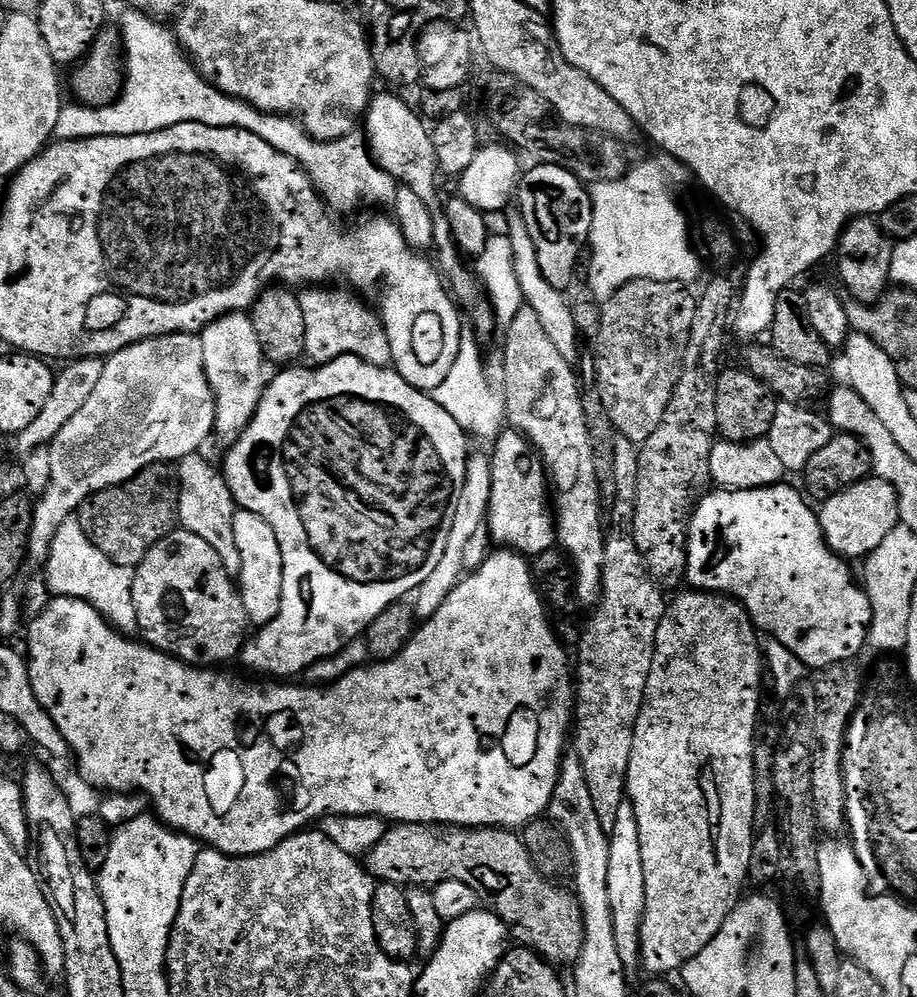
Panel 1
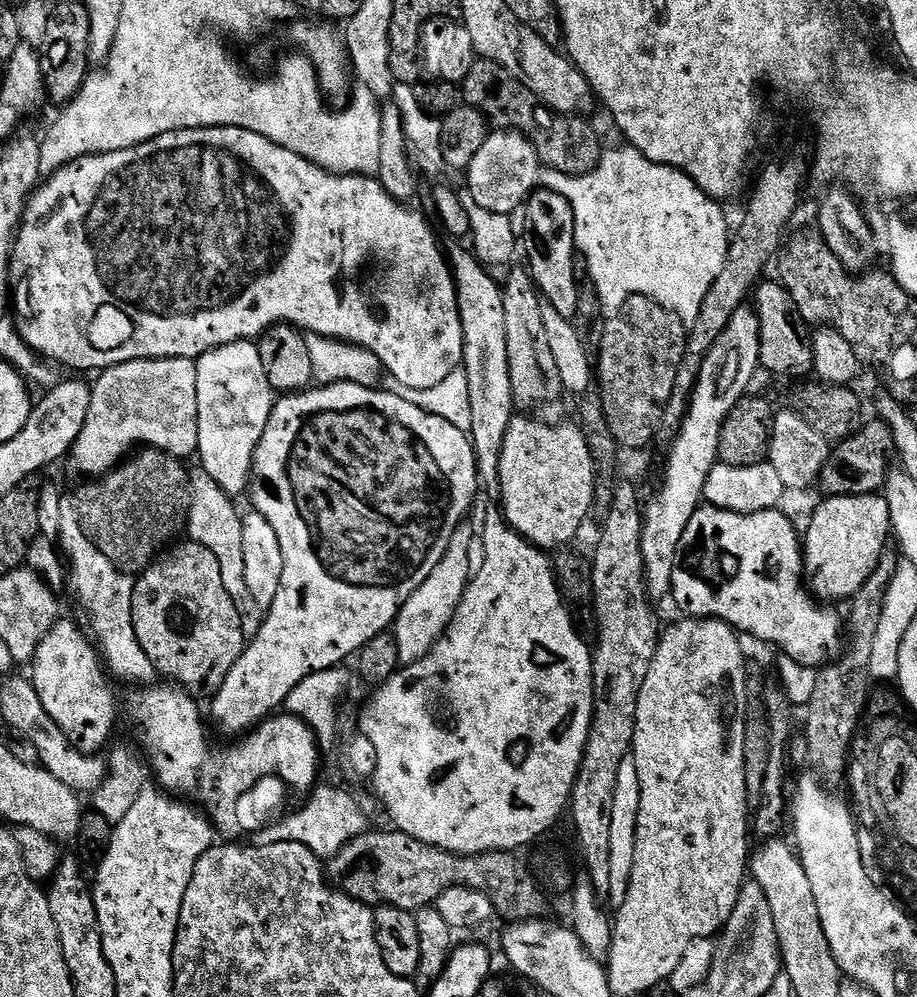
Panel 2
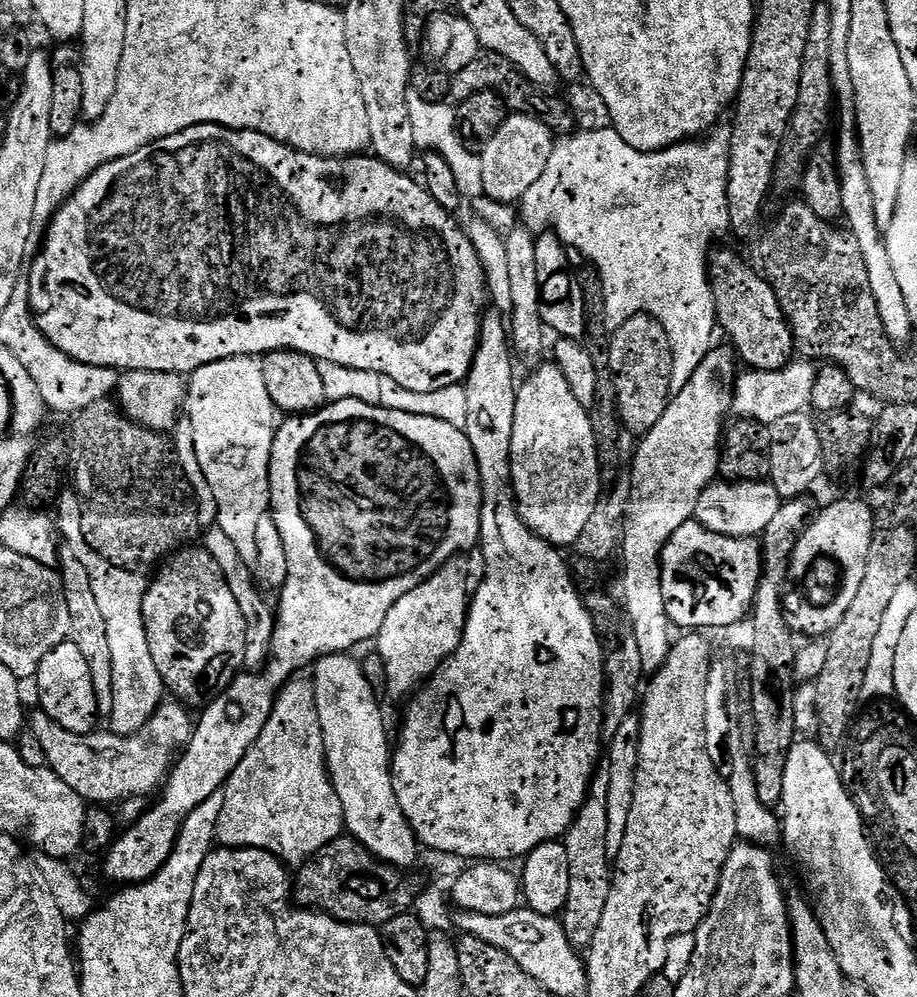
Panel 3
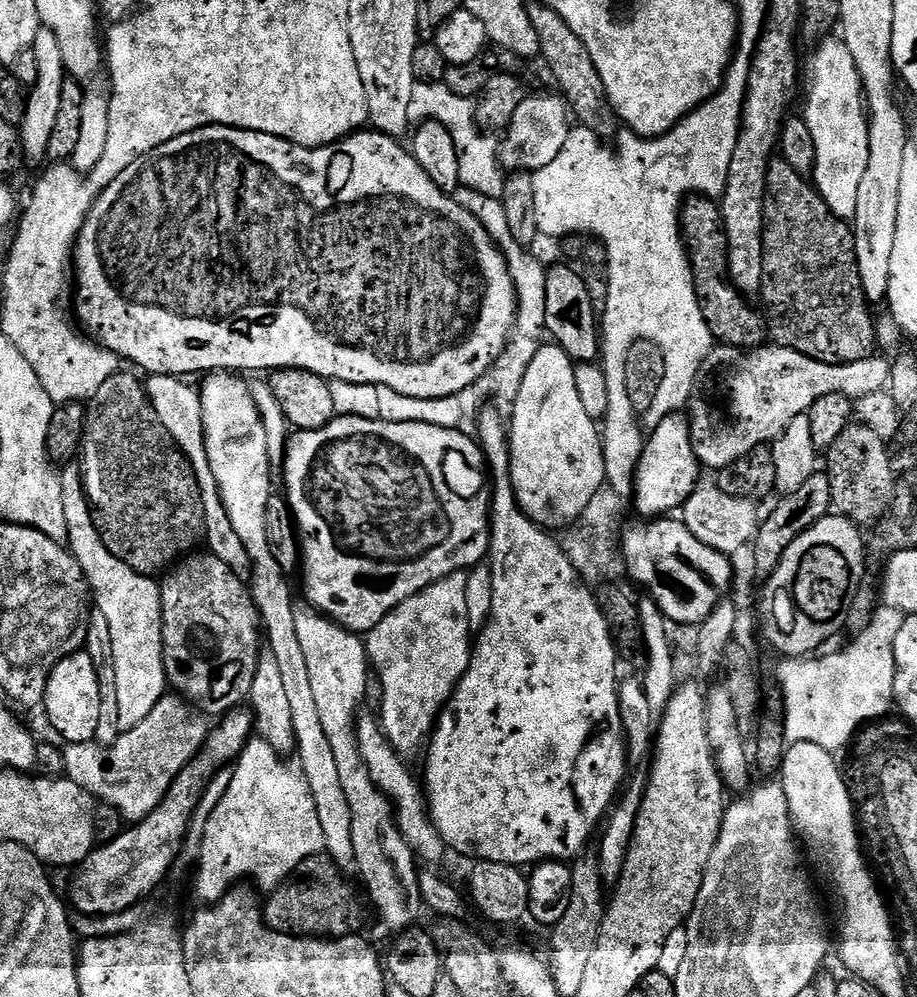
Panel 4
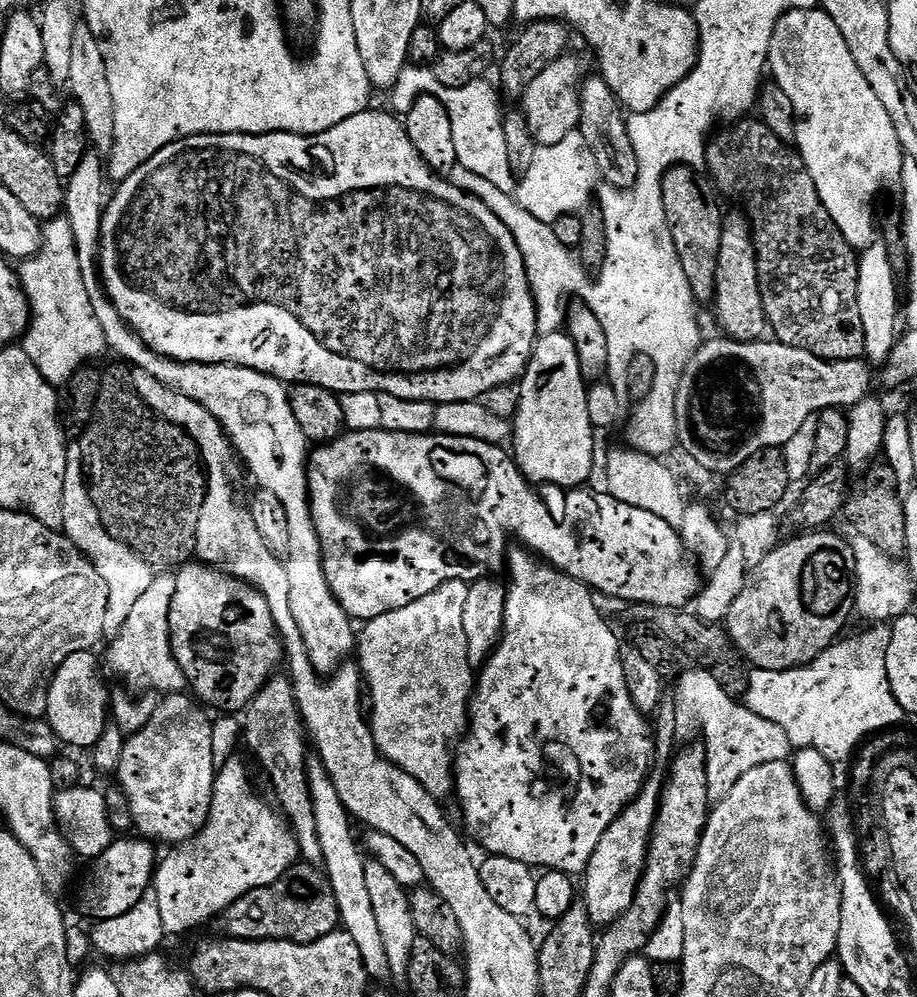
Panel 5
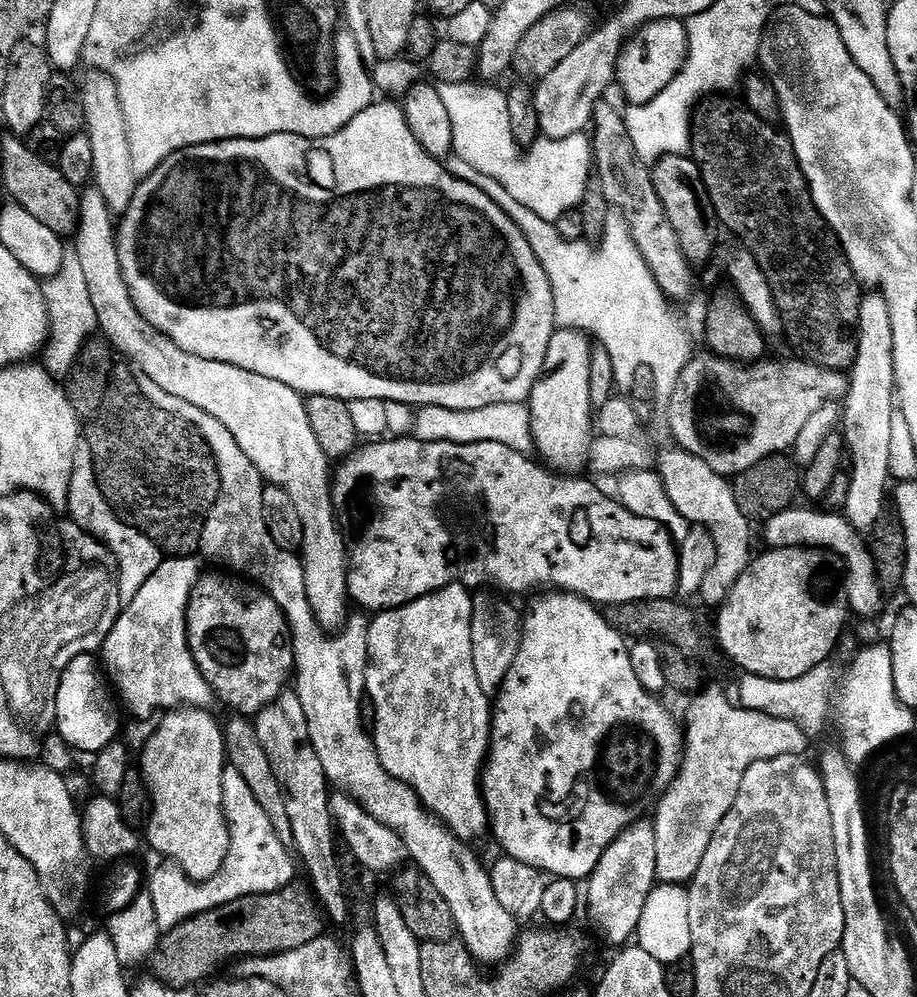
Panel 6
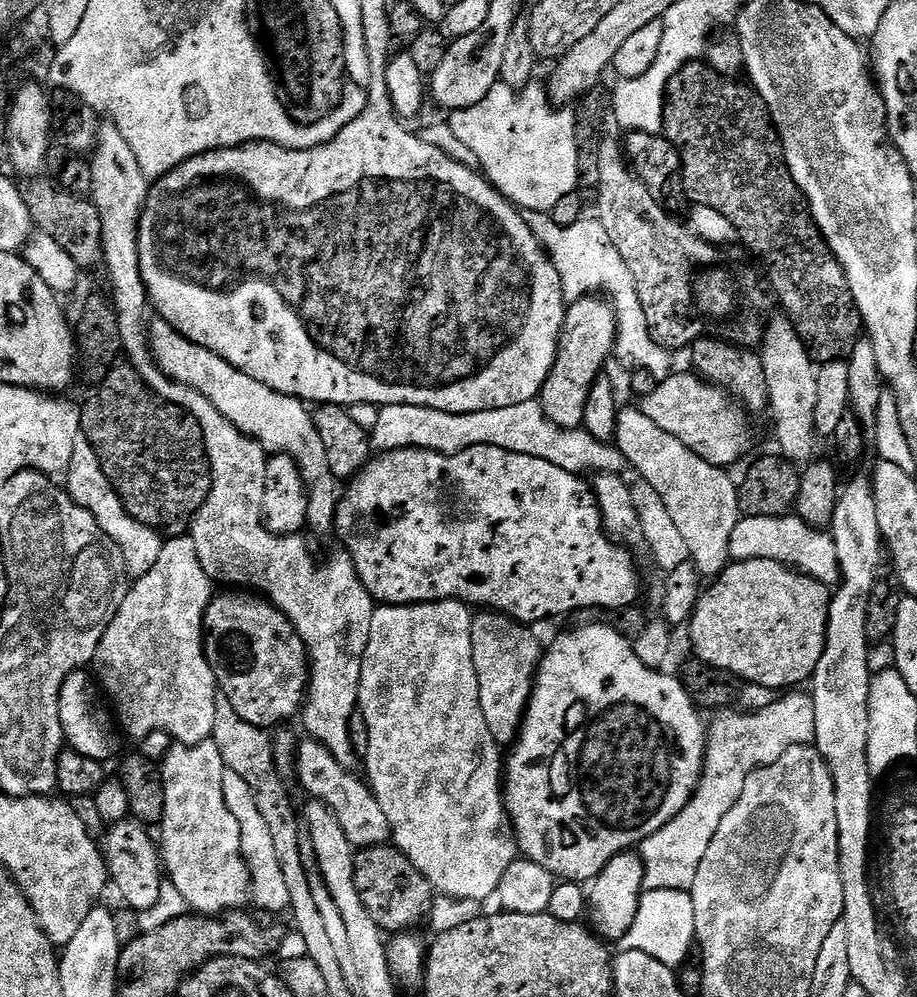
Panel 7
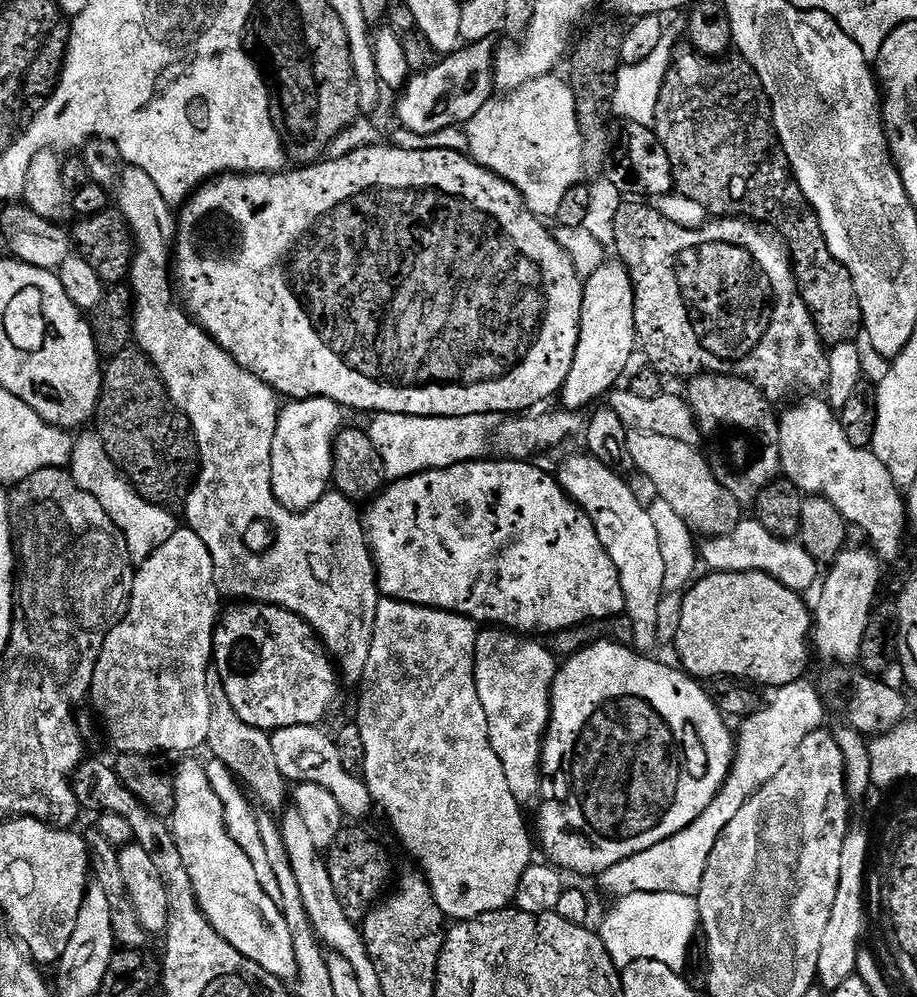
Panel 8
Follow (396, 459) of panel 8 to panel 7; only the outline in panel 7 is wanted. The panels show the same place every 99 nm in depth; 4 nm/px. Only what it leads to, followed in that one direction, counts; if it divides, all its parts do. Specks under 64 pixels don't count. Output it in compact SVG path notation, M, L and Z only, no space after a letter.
M539 399L516 407L494 411L453 413L433 408L410 407L403 404L385 405L376 417L372 429L373 447L380 452L421 448L440 455L458 456L462 451L476 446L502 448L524 456L542 458L568 473L583 475L594 469L595 473L615 475L622 472L626 461L618 448L596 440L584 429L558 427L544 412Z

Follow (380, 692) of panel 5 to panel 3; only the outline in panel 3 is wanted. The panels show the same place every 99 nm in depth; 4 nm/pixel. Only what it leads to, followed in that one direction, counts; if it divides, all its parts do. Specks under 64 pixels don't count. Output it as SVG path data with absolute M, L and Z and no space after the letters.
M460 563L442 565L430 579L410 590L410 594L398 598L390 614L386 614L386 622L382 622L374 647L385 664L389 697L411 697L448 657L456 653L462 642L474 584L471 563Z

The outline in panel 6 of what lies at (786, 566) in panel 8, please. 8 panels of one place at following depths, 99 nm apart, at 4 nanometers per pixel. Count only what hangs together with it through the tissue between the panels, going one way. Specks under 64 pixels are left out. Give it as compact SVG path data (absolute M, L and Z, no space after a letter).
M793 506L782 514L774 514L763 525L764 540L769 549L773 548L819 548L833 557L844 559L844 568L848 577L843 577L842 584L848 594L848 606L860 618L875 617L880 608L882 589L876 577L876 564L872 560L872 553L866 547L855 528L848 523L843 515L832 510L815 512L812 508Z

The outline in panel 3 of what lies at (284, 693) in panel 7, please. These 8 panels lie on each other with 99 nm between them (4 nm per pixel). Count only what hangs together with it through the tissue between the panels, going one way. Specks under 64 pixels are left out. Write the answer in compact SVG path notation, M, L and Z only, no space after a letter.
M188 546L177 551L156 574L144 589L143 614L150 655L154 657L154 666L158 666L165 689L171 695L173 692L179 703L193 709L196 707L196 710L203 709L212 700L217 700L241 675L246 658L246 618L238 606L238 598L234 598L234 590L230 590L227 577L203 546Z

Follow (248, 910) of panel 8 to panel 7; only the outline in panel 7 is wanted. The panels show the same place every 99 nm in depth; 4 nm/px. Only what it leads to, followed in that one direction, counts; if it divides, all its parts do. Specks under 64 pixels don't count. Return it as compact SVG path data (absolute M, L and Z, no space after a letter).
M204 740L201 744L171 745L160 764L160 773L166 794L164 817L158 825L158 848L162 853L162 868L170 875L170 883L176 887L176 895L187 902L193 913L216 918L221 914L240 910L250 900L250 877L248 863L244 860L244 851L240 845L240 828L236 818L226 806L223 793L223 774L226 771L222 754L215 742Z

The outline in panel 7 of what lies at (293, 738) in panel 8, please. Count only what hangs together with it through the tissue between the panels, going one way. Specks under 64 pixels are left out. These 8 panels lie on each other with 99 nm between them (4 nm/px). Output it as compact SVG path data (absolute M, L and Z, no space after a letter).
M304 738L296 745L294 753L294 773L303 788L334 813L338 824L346 833L346 838L353 849L378 848L387 845L392 839L392 827L386 822L386 813L378 806L378 798L363 779L360 780L353 771L344 768L317 740Z

